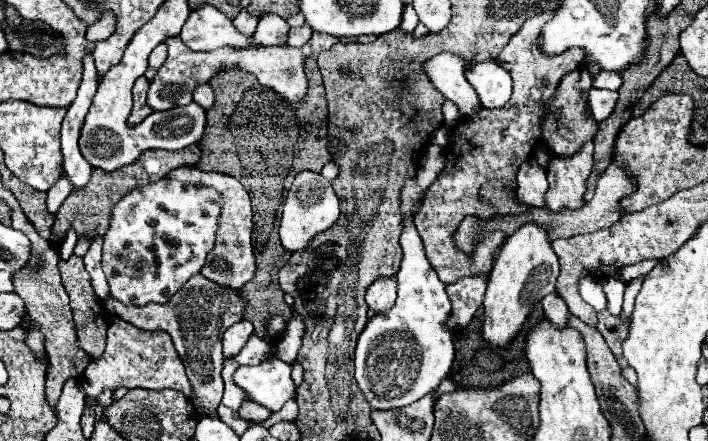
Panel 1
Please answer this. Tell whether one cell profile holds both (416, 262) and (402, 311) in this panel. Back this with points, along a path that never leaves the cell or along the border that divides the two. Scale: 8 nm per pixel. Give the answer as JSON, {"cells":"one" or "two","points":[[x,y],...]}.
{"cells":"one","points":[[411,298]]}

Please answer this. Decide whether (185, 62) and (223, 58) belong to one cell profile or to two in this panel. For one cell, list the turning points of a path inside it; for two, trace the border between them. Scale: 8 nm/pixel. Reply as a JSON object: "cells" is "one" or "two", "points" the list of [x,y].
{"cells":"one","points":[[204,56]]}

